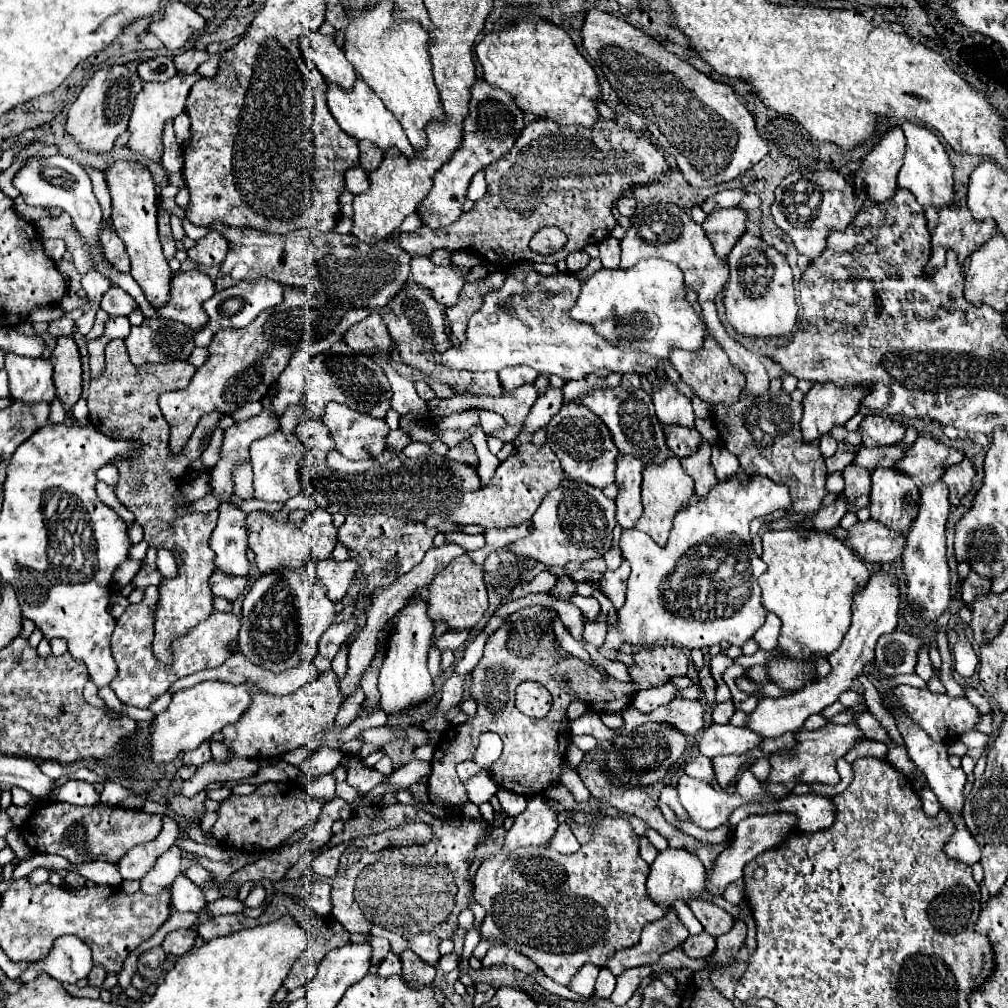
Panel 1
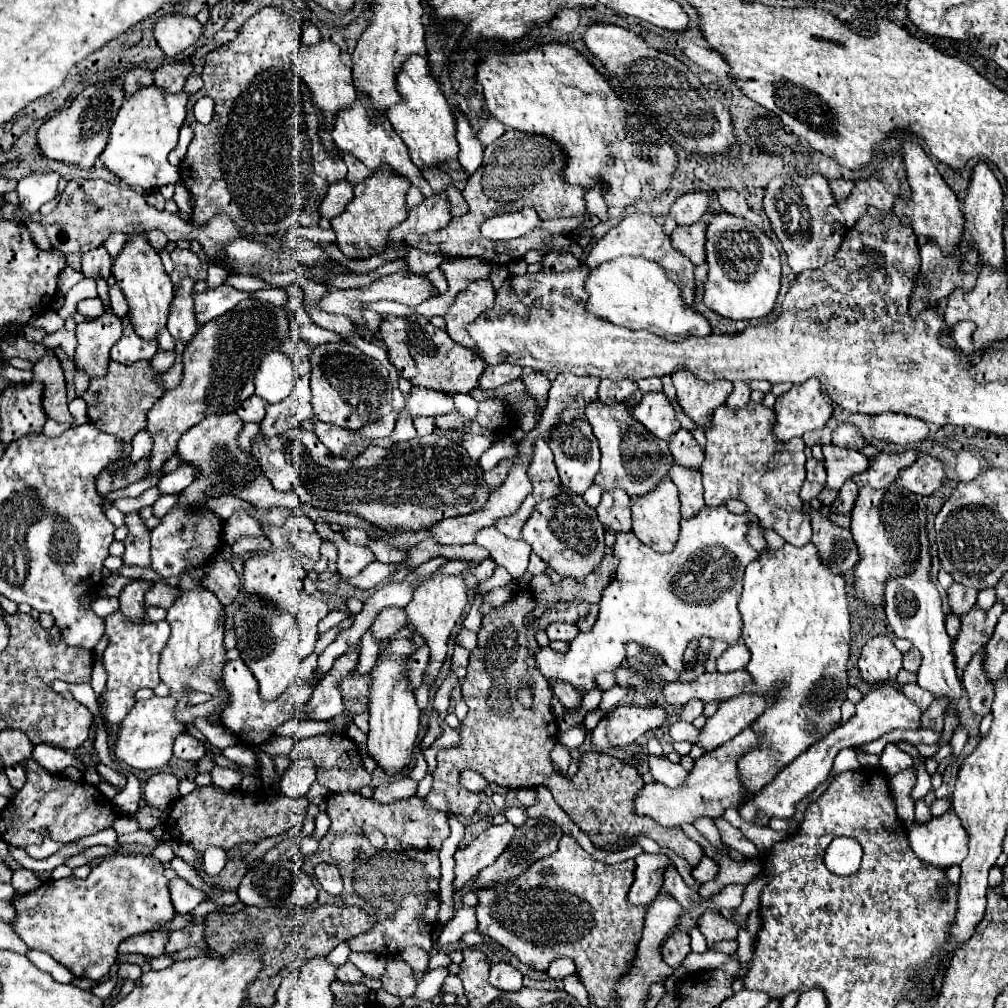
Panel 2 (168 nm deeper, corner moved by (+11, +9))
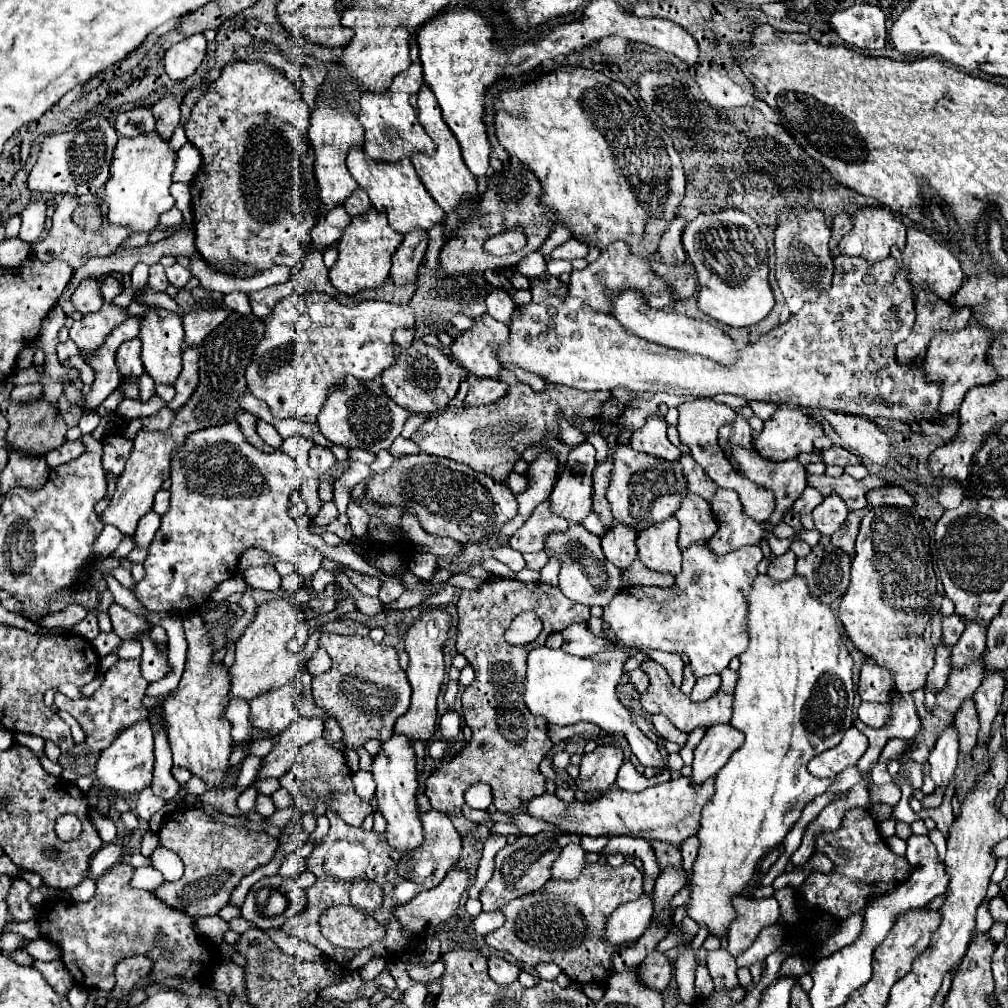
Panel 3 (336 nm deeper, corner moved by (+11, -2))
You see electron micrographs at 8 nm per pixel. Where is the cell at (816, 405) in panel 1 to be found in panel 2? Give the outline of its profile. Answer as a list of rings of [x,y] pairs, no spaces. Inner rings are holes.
[[[806,380],[800,386],[792,386],[792,390],[776,398],[774,410],[778,416],[774,434],[782,442],[822,428],[834,412],[832,400],[820,392],[818,380]]]

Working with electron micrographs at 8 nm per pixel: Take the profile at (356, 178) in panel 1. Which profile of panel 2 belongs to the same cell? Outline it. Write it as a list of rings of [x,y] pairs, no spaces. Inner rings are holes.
[[[338,180],[336,184],[328,186],[328,194],[320,206],[320,216],[322,218],[338,216],[340,212],[344,212],[344,208],[352,198],[354,198],[354,186],[348,184],[346,180]]]

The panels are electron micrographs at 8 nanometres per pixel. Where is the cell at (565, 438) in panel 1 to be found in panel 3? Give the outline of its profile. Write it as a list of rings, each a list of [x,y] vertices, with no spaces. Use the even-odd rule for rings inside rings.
[[[578,445],[560,473],[550,495],[550,511],[570,523],[580,523],[592,511],[592,471],[596,467],[594,447]]]

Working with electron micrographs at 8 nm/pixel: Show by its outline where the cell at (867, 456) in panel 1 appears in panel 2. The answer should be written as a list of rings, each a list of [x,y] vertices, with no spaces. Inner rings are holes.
[[[826,444],[824,448],[824,464],[828,468],[828,488],[840,490],[844,480],[860,474],[870,464],[870,458],[864,456],[860,450],[846,450],[836,444]]]

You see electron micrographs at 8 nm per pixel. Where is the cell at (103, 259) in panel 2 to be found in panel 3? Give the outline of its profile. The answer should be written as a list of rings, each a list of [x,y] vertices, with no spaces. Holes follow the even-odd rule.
[[[86,279],[80,283],[80,287],[72,295],[72,303],[74,303],[76,311],[94,313],[100,309],[100,305],[104,303],[104,297],[102,297],[98,285],[100,283],[96,279]]]

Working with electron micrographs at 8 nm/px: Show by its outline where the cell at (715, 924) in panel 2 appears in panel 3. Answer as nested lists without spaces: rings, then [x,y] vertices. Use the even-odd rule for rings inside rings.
[[[716,949],[716,951],[708,951],[708,969],[710,969],[710,975],[714,979],[714,985],[716,985],[716,991],[730,991],[730,989],[736,989],[740,987],[738,983],[738,967],[736,967],[736,961],[732,959],[732,955],[726,951],[726,949]]]

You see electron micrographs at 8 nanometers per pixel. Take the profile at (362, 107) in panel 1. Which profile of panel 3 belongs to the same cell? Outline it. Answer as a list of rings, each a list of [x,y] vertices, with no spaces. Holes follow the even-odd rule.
[[[356,147],[348,153],[348,171],[354,177],[354,181],[368,193],[372,205],[376,211],[384,211],[388,215],[390,227],[398,231],[400,235],[406,235],[408,231],[424,231],[428,233],[434,225],[438,225],[444,219],[444,211],[440,205],[428,195],[426,187],[420,183],[420,177],[416,175],[410,159],[400,159],[396,163],[382,163],[366,159],[364,151]]]

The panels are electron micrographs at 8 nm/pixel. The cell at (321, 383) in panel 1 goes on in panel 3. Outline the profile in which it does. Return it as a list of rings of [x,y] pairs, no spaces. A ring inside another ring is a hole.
[[[348,377],[336,391],[330,393],[318,415],[320,433],[334,445],[342,447],[360,447],[370,453],[388,449],[392,441],[402,433],[402,427],[408,419],[408,411],[392,403],[384,393],[384,387],[378,381],[368,381],[366,385]]]

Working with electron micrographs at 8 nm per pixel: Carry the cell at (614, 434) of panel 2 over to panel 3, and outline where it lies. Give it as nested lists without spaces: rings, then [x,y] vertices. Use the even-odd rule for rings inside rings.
[[[620,445],[614,451],[612,481],[606,499],[618,523],[626,523],[628,527],[634,527],[634,531],[644,531],[646,527],[672,517],[680,509],[680,499],[686,493],[688,487],[680,463],[666,463],[664,459],[638,453],[630,449],[630,445]]]

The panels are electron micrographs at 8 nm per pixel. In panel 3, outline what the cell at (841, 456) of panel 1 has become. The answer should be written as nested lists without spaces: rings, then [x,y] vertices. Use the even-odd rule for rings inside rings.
[[[806,487],[804,489],[804,493],[800,495],[800,499],[792,505],[792,513],[798,513],[798,515],[804,515],[804,513],[810,513],[816,505],[820,505],[822,503],[822,495],[816,491],[816,489],[812,489],[812,487]]]

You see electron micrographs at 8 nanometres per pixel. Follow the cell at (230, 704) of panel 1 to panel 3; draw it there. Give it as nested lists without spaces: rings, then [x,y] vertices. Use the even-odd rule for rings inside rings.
[[[140,721],[124,729],[114,743],[104,749],[96,763],[96,779],[100,787],[118,791],[118,793],[140,793],[152,781],[154,771],[154,737],[150,721]]]

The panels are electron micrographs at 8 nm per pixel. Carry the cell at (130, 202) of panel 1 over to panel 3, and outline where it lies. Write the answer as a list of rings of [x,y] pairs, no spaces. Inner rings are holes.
[[[154,307],[148,311],[140,323],[140,341],[142,341],[142,363],[144,371],[154,379],[156,385],[174,385],[180,369],[182,369],[182,343],[184,343],[184,329],[182,319],[176,313],[164,311]]]

